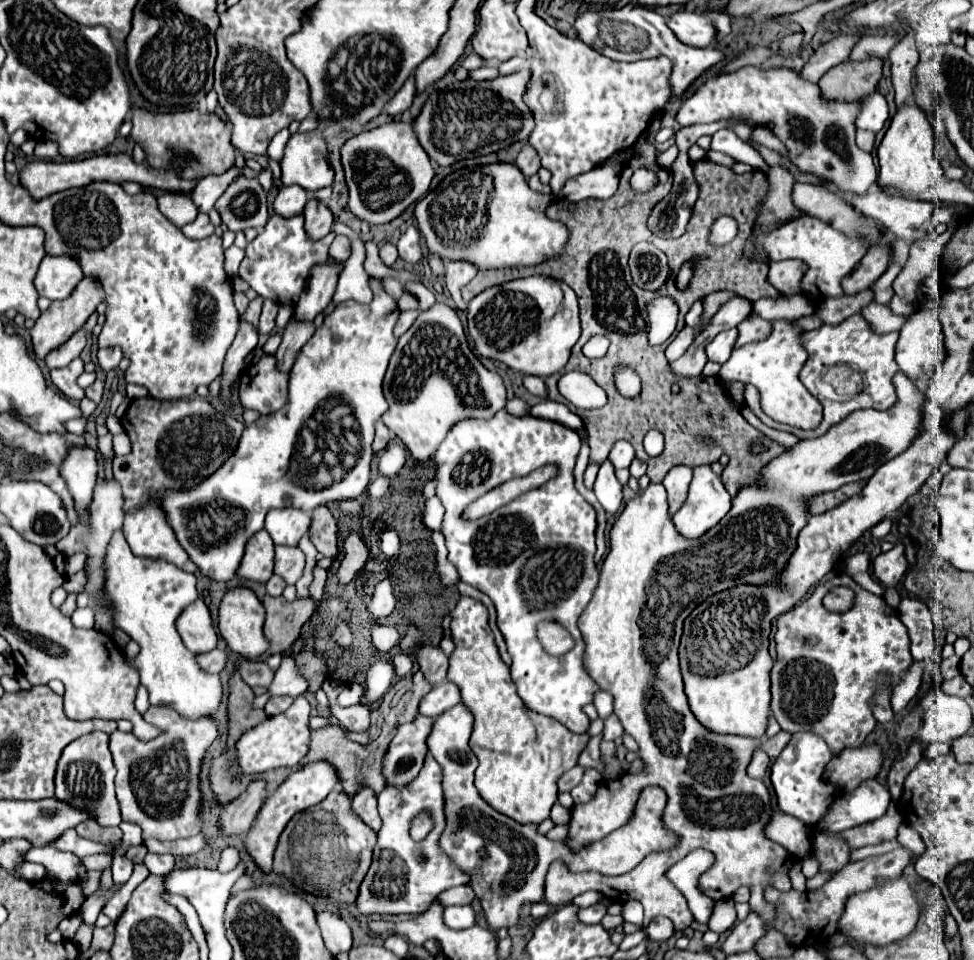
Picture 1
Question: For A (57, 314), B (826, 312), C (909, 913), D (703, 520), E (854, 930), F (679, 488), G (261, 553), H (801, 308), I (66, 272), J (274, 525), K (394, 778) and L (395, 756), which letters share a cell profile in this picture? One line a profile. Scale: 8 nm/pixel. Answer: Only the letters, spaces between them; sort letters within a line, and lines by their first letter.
A
B
C E
D
F
G
H
I
J
K L

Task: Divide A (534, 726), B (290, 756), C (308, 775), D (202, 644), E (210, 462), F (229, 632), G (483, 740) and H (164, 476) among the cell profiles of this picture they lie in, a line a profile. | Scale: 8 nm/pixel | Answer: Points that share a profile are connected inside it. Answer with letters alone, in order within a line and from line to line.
A G
B
C
D
E H
F

